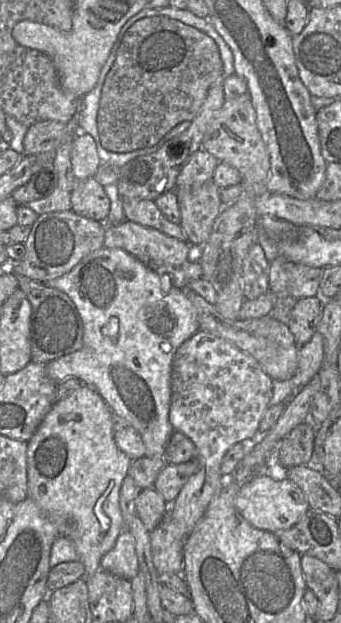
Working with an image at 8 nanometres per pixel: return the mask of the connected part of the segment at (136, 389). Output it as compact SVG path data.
M104 246L86 255L68 273L58 278L49 280L44 284L48 287L58 289L70 297L79 312L84 328L83 346L80 350L65 355L47 364L47 370L50 378L57 384L67 378L76 378L80 380L83 385L94 388L105 400L113 413L125 419L139 432L146 449L145 457L163 457L168 441L174 432L174 429L169 421L173 358L178 348L186 340L191 338L198 330L200 330L197 311L185 291L172 286L168 275L159 275L125 250L121 248L106 248Z

